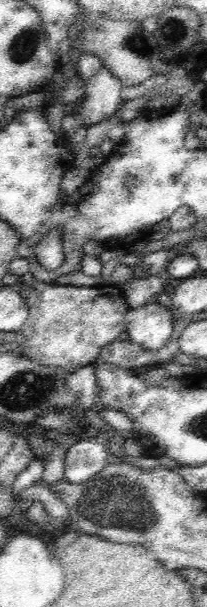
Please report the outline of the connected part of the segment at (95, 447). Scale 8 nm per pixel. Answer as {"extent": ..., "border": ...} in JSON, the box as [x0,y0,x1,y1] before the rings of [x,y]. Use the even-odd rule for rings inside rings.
{"extent":[65,438,108,484],"border":[[[103,438],[78,440],[67,450],[65,480],[71,484],[83,484],[83,482],[91,480],[108,465],[107,458],[106,444]]]}

